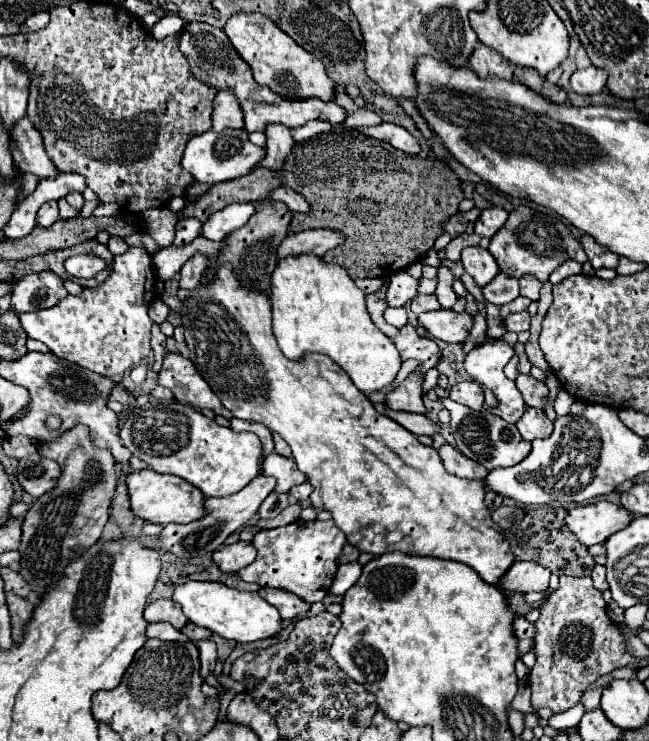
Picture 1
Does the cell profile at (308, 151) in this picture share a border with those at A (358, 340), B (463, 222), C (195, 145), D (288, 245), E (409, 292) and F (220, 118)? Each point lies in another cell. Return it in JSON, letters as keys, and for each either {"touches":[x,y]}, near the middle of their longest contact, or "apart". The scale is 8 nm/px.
{"A":{"touches":[339,266]},"B":{"touches":[446,220]},"C":{"touches":[237,177]},"D":{"touches":[323,228]},"E":{"touches":[396,272]},"F":"apart"}

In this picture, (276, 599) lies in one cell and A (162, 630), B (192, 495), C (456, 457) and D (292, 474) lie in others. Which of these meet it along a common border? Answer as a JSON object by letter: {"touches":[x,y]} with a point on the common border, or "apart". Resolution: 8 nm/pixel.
{"A":"apart","B":"apart","C":"apart","D":"apart"}

